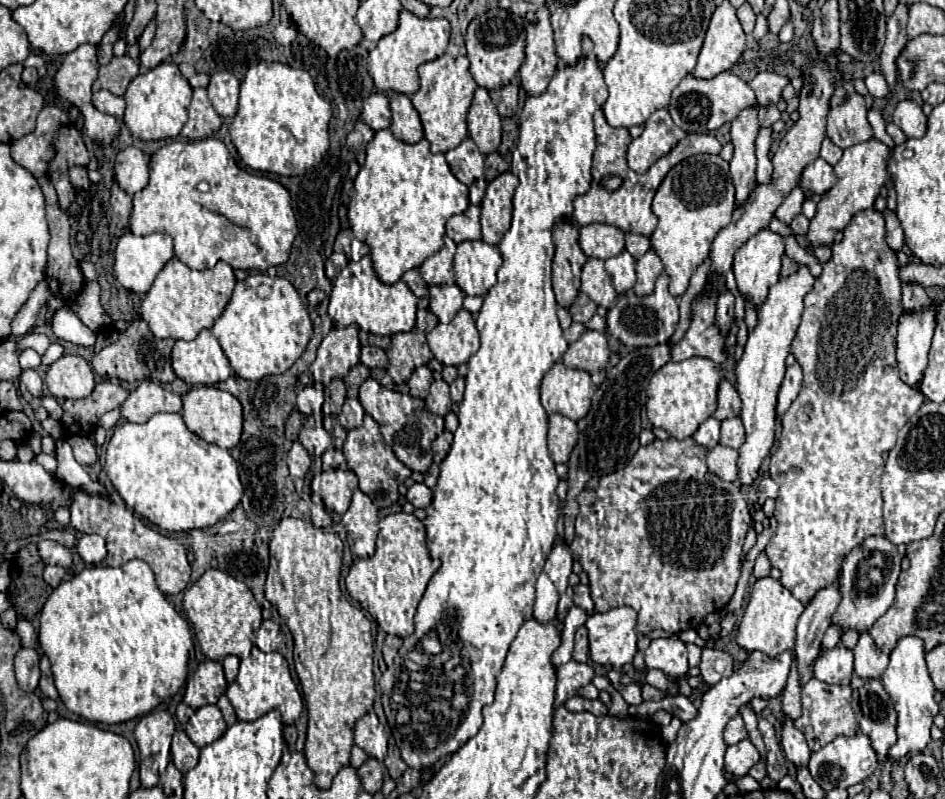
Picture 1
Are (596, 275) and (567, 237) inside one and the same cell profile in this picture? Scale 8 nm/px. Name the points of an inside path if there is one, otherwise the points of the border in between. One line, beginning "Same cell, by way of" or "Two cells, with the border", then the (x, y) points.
Two cells, with the border (580, 292), (581, 273), (588, 258)

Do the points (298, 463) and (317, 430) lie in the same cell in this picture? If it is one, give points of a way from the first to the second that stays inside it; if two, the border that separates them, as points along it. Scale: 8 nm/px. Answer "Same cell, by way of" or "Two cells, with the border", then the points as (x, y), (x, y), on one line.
Two cells, with the border (298, 440), (299, 443), (301, 443), (301, 445), (303, 445), (303, 447), (307, 449), (314, 463)

